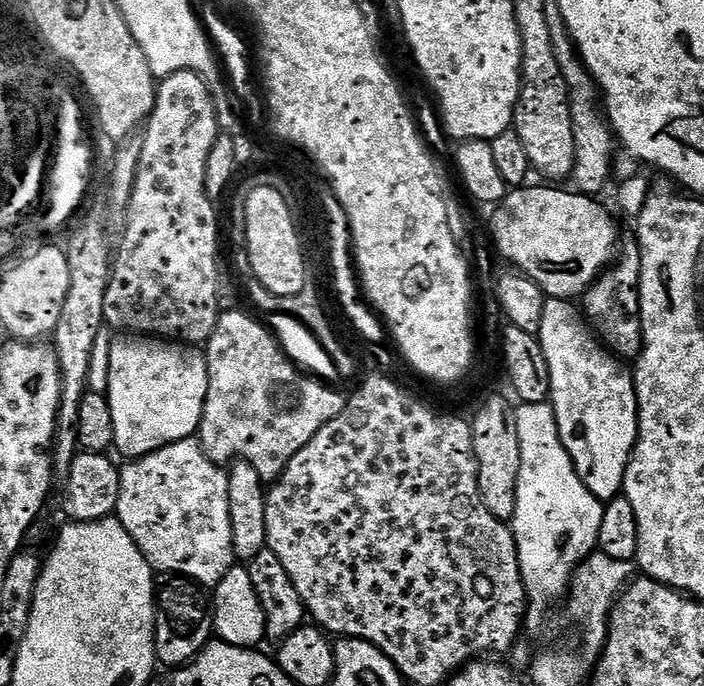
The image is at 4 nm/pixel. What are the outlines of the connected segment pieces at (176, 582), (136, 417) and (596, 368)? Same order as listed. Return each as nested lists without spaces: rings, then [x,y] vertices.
[[[164,574],[156,586],[156,659],[175,670],[192,663],[209,640],[213,639],[210,596],[201,585],[187,576]]]
[[[135,334],[113,339],[106,395],[114,417],[115,451],[135,458],[195,437],[207,393],[208,357],[199,347]]]
[[[554,300],[546,302],[546,311],[542,313],[542,330],[539,334],[540,345],[546,354],[546,366],[550,370],[552,395],[550,403],[556,421],[562,446],[570,454],[576,467],[578,478],[601,502],[609,502],[621,495],[628,459],[632,457],[632,447],[636,445],[638,434],[638,398],[633,373],[628,372],[617,357],[613,356],[592,331],[583,311],[575,308],[572,300]]]

